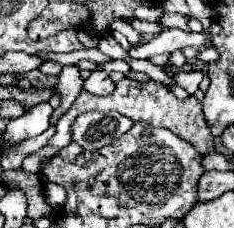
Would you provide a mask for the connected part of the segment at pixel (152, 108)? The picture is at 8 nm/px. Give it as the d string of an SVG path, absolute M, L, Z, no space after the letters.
M122 79L118 81L116 89L110 93L110 95L104 95L104 97L96 97L96 95L90 95L86 91L82 91L78 95L78 101L74 101L74 105L58 119L58 125L56 125L56 135L50 139L50 143L46 147L42 147L40 151L36 151L34 155L28 155L22 163L22 171L24 173L38 173L40 171L40 161L48 155L54 155L70 143L72 139L72 123L76 121L76 117L84 111L120 111L124 113L126 117L130 117L132 121L140 121L140 123L148 123L152 127L164 127L164 129L170 129L172 133L176 133L178 137L184 137L184 141L192 143L202 155L206 155L214 145L212 145L212 135L210 135L210 127L206 125L204 117L202 117L202 103L196 99L196 97L186 97L186 99L178 99L168 87L160 85L160 83L154 83L154 81L146 81L146 83L138 83L138 81L132 81L132 79Z

